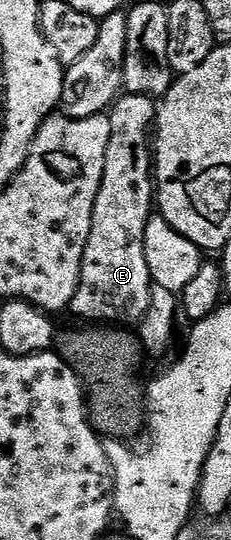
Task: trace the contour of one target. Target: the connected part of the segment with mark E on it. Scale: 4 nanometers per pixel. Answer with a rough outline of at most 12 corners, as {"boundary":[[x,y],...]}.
{"boundary":[[156,100],[110,108],[105,173],[69,308],[139,325]]}

